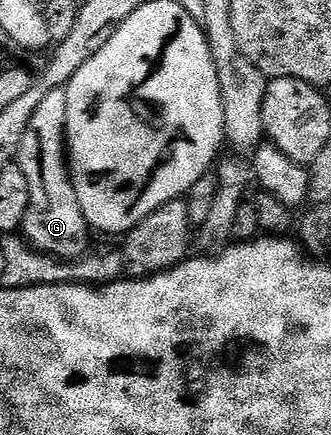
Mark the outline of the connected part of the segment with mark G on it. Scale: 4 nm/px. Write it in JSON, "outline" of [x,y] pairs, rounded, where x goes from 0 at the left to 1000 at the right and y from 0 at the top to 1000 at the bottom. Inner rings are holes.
{"outline":[[[166,205],[115,237],[91,292],[60,331],[54,377],[79,393],[79,421],[91,421],[91,476],[66,520],[66,543],[100,572],[184,600],[227,600],[269,579],[272,520],[248,476],[236,476],[236,448],[224,439],[218,402],[199,359],[199,228],[205,205]]]}

